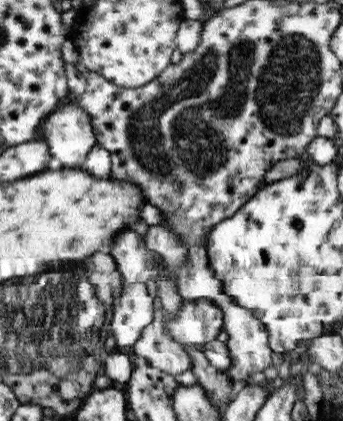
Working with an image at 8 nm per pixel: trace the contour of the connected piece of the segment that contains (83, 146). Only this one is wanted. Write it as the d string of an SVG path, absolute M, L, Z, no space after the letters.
M73 100L53 110L53 114L45 121L42 134L49 158L61 168L81 168L89 154L89 149L95 144L95 136L89 124L89 114L81 110Z

